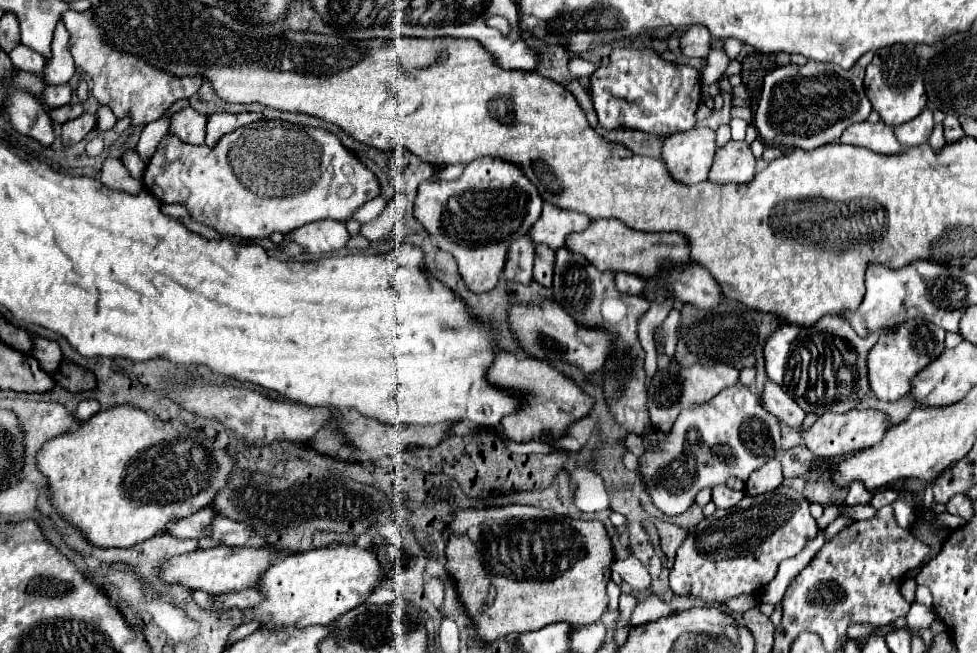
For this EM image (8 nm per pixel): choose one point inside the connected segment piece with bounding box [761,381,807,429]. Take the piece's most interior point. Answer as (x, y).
(775, 400)

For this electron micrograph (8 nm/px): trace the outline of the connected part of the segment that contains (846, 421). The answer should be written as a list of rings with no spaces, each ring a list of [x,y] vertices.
[[[853,409],[849,413],[837,415],[837,413],[825,413],[817,417],[817,421],[809,427],[803,441],[817,457],[841,457],[847,453],[853,453],[857,449],[863,449],[865,445],[879,443],[885,437],[885,431],[891,427],[887,413],[877,409]]]

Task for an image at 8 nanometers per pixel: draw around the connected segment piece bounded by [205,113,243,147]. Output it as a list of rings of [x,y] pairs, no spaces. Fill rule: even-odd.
[[[213,113],[207,117],[207,137],[205,143],[209,143],[209,147],[213,147],[213,143],[217,143],[225,133],[231,133],[233,129],[241,127],[243,123],[241,115],[231,115],[231,113]]]

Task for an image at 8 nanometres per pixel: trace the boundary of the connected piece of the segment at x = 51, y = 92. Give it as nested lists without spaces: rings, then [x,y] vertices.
[[[65,83],[65,85],[47,85],[45,91],[43,91],[43,101],[45,105],[49,107],[61,107],[61,105],[67,105],[71,101],[71,87]]]

